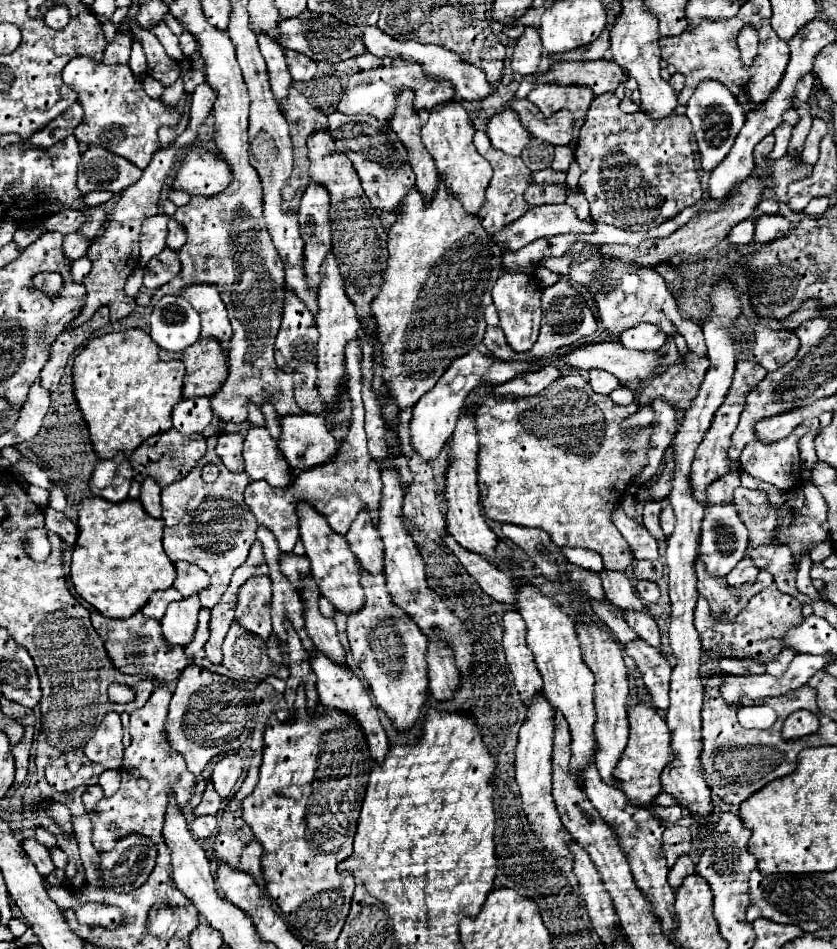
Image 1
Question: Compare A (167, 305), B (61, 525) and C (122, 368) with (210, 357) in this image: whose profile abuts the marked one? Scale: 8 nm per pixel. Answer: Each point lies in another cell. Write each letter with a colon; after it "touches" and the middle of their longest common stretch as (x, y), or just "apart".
A: touches (179, 350)
B: apart
C: touches (183, 365)

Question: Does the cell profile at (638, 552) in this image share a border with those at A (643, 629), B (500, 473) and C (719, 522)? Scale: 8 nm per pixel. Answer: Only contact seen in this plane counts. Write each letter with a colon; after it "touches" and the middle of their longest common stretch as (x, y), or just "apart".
A: apart
B: touches (621, 534)
C: apart

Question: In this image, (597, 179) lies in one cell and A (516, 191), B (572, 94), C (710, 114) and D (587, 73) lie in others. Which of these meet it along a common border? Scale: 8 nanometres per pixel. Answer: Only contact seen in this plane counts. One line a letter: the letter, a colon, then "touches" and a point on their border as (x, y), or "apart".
A: apart
B: touches (589, 106)
C: touches (691, 126)
D: touches (603, 92)

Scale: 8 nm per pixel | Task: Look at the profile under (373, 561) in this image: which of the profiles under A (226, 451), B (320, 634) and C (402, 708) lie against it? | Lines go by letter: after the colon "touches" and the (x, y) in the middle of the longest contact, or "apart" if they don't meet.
A: apart
B: apart
C: touches (371, 572)

